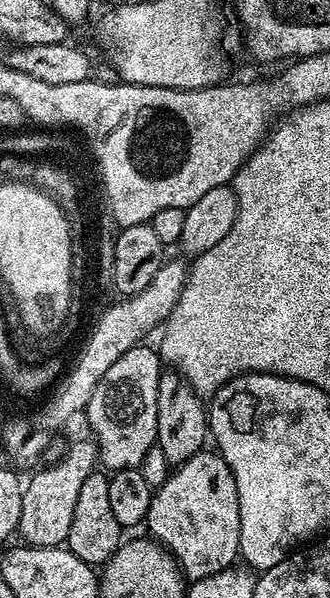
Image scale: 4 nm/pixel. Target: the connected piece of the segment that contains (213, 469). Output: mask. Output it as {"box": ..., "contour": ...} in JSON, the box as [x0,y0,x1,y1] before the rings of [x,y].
{"box":[145,451,241,581],"contour":[[[215,451],[193,455],[172,473],[160,489],[152,492],[145,528],[174,557],[184,578],[200,581],[236,564],[239,557],[241,511],[237,483],[225,459]]]}

